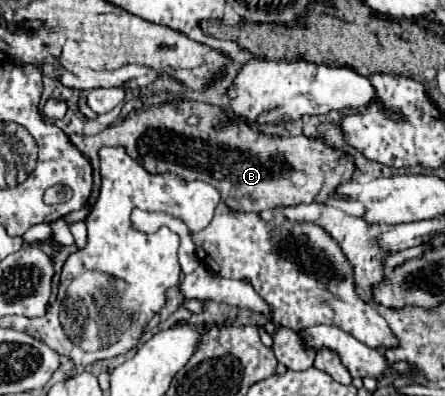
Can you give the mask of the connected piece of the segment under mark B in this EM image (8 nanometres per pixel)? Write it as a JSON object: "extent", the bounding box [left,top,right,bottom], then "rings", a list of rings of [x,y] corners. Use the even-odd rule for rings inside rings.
{"extent":[71,99,355,213],"rings":[[[173,99],[155,107],[135,109],[125,119],[109,125],[93,137],[71,135],[73,145],[93,165],[95,187],[87,205],[93,207],[99,197],[99,149],[105,145],[127,149],[129,155],[137,159],[149,173],[175,173],[183,181],[207,181],[221,193],[223,203],[231,211],[241,213],[295,203],[321,203],[325,197],[339,199],[335,195],[335,187],[341,181],[351,179],[355,171],[353,159],[349,155],[343,155],[317,139],[309,139],[305,135],[277,139],[257,133],[239,121],[229,121],[223,131],[215,131],[213,125],[217,121],[229,121],[223,109],[199,101]],[[189,115],[197,115],[201,121],[197,125],[187,125],[185,119]]]}

